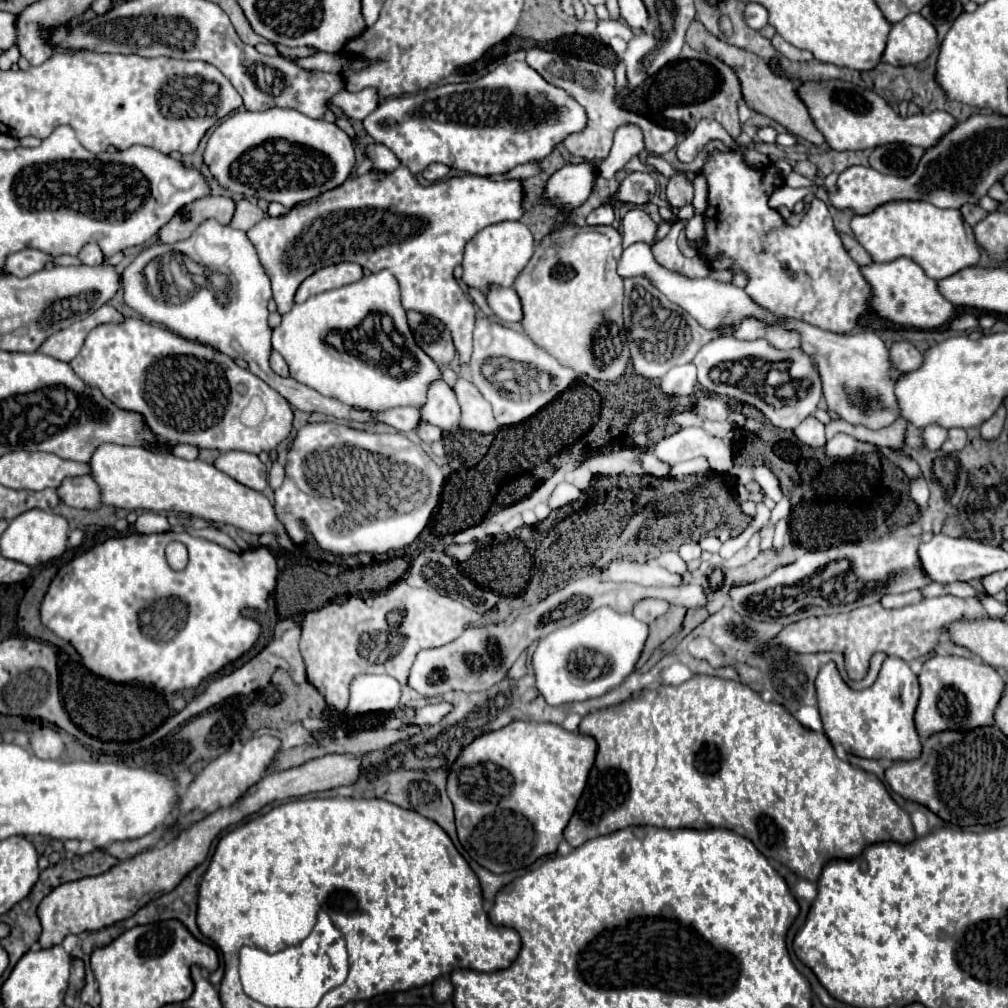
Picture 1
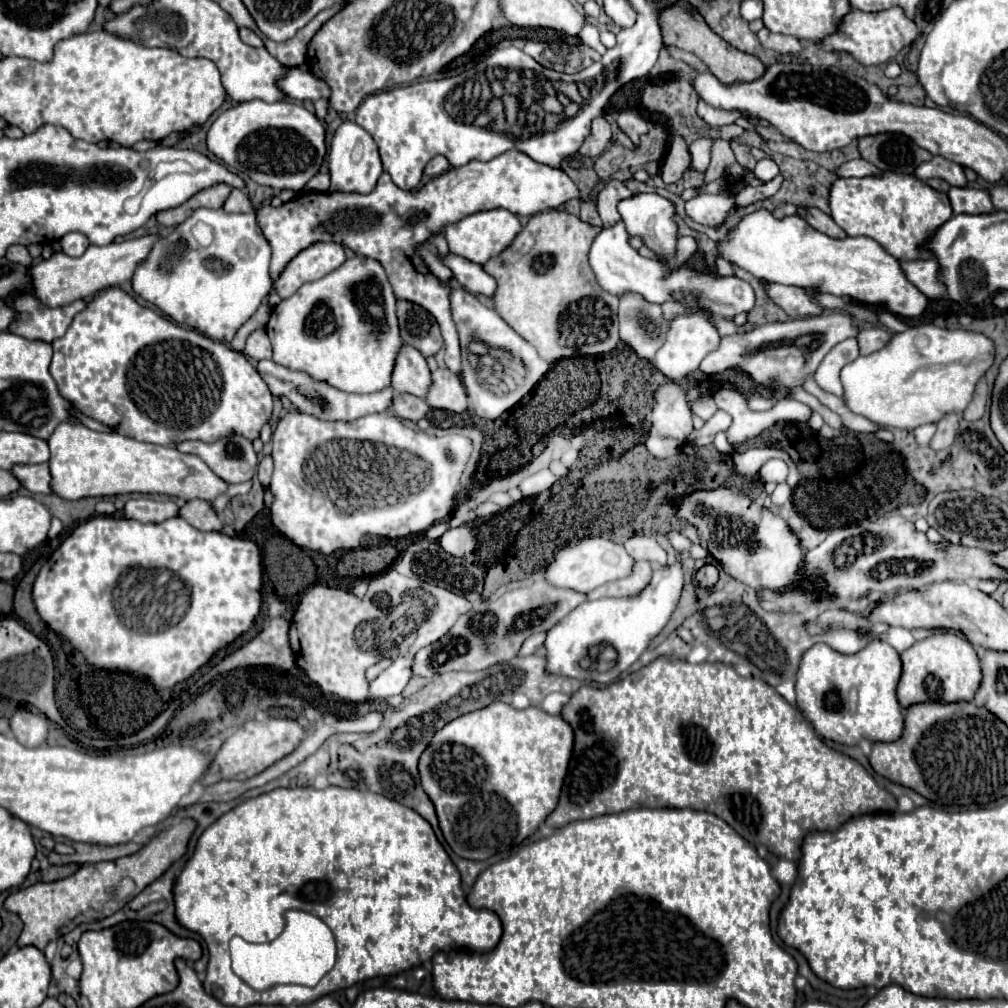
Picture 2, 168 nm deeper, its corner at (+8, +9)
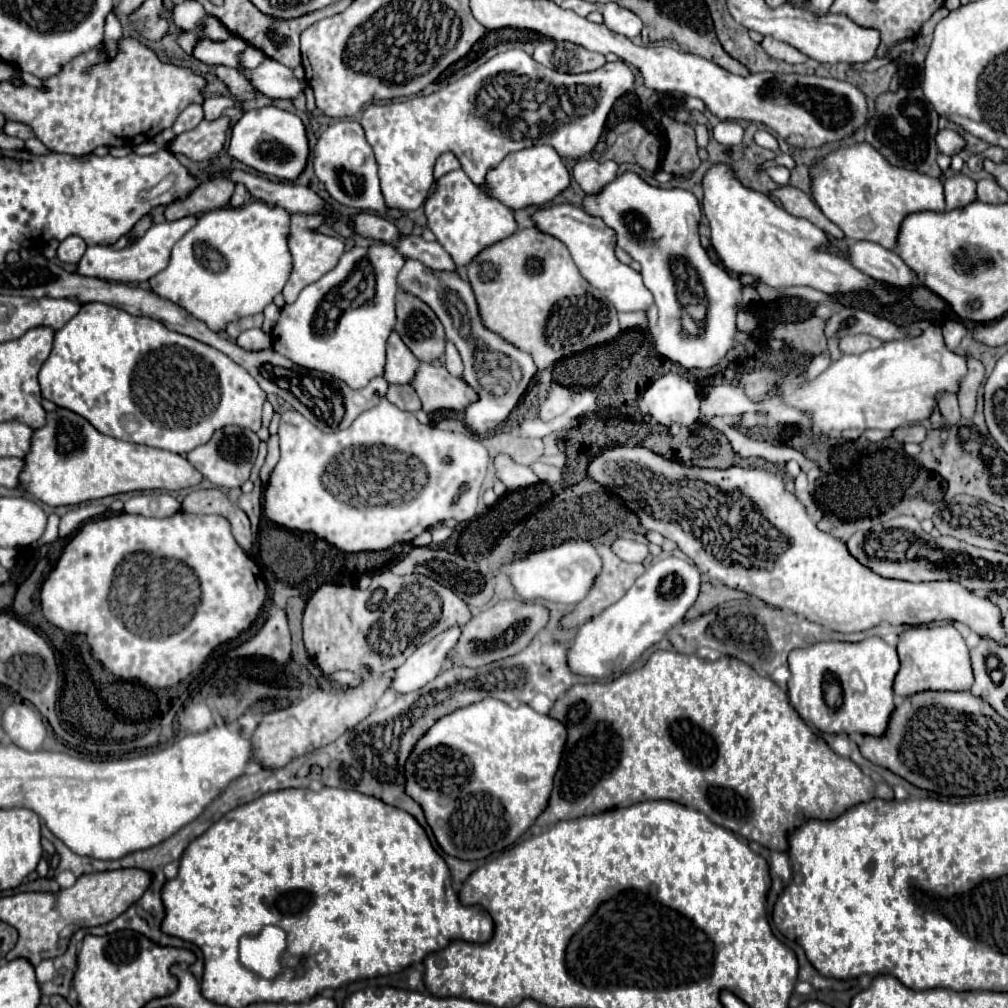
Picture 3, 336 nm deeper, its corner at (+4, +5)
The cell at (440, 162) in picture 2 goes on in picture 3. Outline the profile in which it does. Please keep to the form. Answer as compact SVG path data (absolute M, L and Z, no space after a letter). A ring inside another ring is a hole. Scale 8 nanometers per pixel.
M442 153L436 161L436 167L434 167L434 177L442 177L446 175L448 171L454 171L454 169L460 169L460 161L456 159L454 153Z

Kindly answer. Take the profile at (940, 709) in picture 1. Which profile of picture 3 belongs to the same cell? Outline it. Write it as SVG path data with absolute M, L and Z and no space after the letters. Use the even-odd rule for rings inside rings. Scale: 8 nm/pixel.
M954 625L908 627L900 633L896 649L900 657L900 669L894 679L894 693L898 697L908 697L920 691L968 691L972 687L974 675L970 653Z

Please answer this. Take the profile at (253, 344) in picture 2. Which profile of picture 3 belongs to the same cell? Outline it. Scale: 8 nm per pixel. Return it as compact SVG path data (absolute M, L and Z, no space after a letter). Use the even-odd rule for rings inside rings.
M262 329L242 331L242 333L236 337L236 343L238 343L242 349L248 349L248 351L260 351L260 349L270 349L270 347L272 347L270 335L266 335Z

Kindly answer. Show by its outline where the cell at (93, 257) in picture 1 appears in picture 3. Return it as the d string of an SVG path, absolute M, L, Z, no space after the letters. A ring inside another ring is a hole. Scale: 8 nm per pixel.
M72 235L72 237L68 237L60 243L60 247L56 251L56 257L62 263L78 263L80 257L84 255L84 251L86 251L86 243L80 237Z

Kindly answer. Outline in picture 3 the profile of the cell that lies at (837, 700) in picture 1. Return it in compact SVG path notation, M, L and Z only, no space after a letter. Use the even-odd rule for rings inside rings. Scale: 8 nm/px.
M880 637L862 641L820 641L812 647L792 649L788 655L790 679L788 695L798 715L824 733L860 733L882 735L894 709L892 683L898 673L898 653ZM852 673L860 675L860 687L854 685Z

